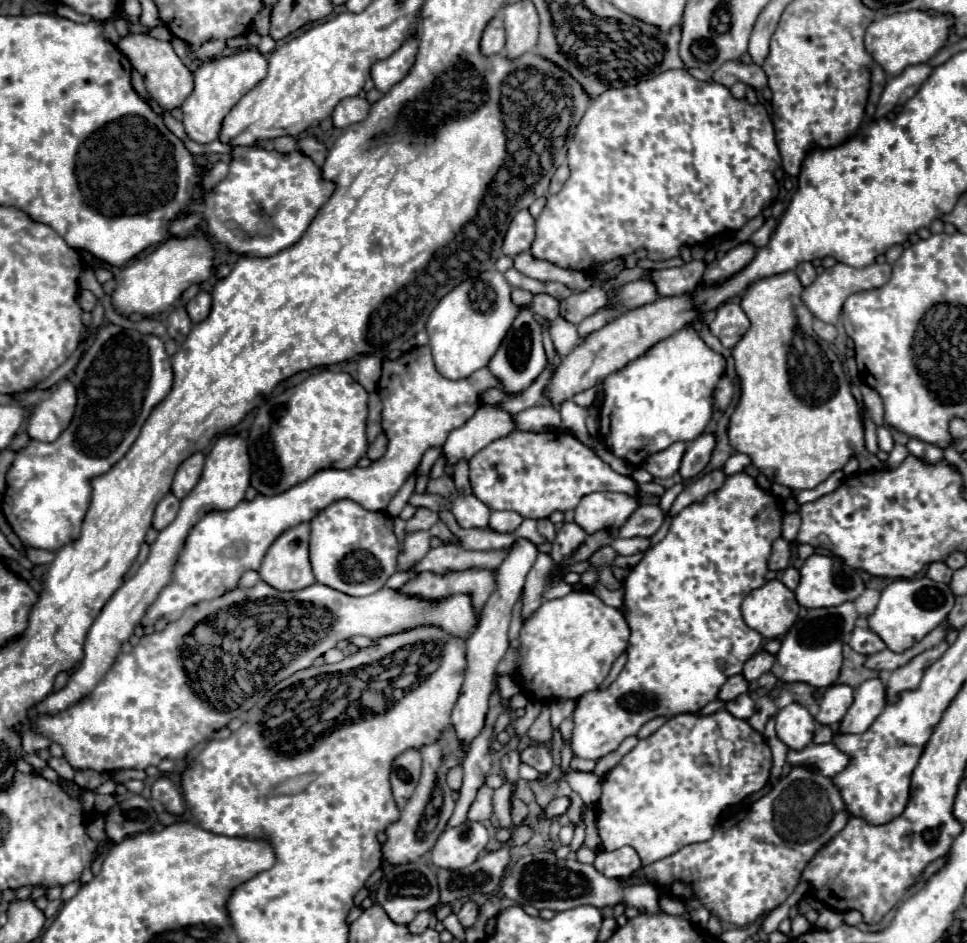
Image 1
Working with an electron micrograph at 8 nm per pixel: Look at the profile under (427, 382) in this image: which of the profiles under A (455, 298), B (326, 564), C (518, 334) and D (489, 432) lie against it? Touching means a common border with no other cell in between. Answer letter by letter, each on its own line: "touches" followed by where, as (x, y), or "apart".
A: touches (447, 377)
B: touches (346, 499)
C: touches (495, 376)
D: touches (461, 426)

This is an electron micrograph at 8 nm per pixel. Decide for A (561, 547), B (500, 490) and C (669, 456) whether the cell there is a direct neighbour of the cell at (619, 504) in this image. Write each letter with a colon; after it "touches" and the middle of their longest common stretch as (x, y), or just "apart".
A: touches (581, 527)
B: touches (605, 491)
C: apart

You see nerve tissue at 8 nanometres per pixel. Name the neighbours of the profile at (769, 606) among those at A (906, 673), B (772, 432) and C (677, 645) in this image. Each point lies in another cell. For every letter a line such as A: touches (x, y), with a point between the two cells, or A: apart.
A: apart
B: apart
C: touches (744, 619)

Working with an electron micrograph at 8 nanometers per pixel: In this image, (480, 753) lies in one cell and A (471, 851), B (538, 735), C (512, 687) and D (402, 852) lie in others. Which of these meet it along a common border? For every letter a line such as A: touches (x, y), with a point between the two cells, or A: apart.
A: touches (457, 825)
B: apart
C: touches (499, 692)
D: touches (451, 813)

